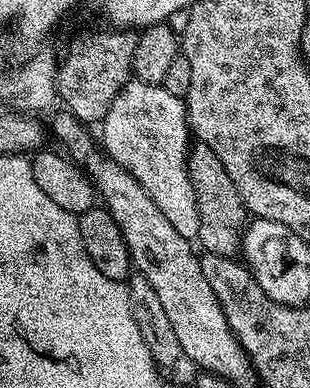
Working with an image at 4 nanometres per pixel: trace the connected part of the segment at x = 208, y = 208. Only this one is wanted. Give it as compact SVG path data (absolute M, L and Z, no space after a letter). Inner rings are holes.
M199 142L188 149L188 177L196 191L199 247L204 252L235 257L241 251L246 221L250 216L242 202L242 194L238 194L238 186L234 186L230 174L226 174L226 166L222 166L218 154Z

